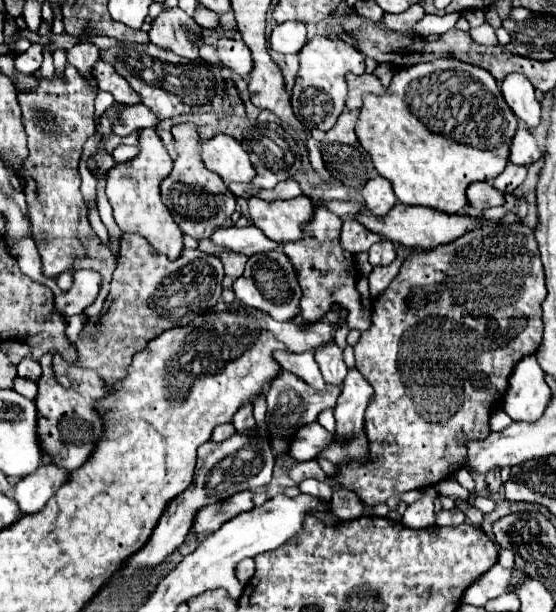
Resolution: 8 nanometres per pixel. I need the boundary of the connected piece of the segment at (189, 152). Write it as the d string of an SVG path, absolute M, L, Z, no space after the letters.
M190 124L174 126L172 136L176 142L178 158L174 162L172 174L168 178L164 178L164 182L160 186L162 188L162 200L164 200L166 208L172 210L172 216L184 234L188 234L196 240L210 238L214 230L232 226L230 216L236 210L234 194L224 186L224 182L218 178L218 174L204 168L204 162L200 160L198 128L194 128Z

